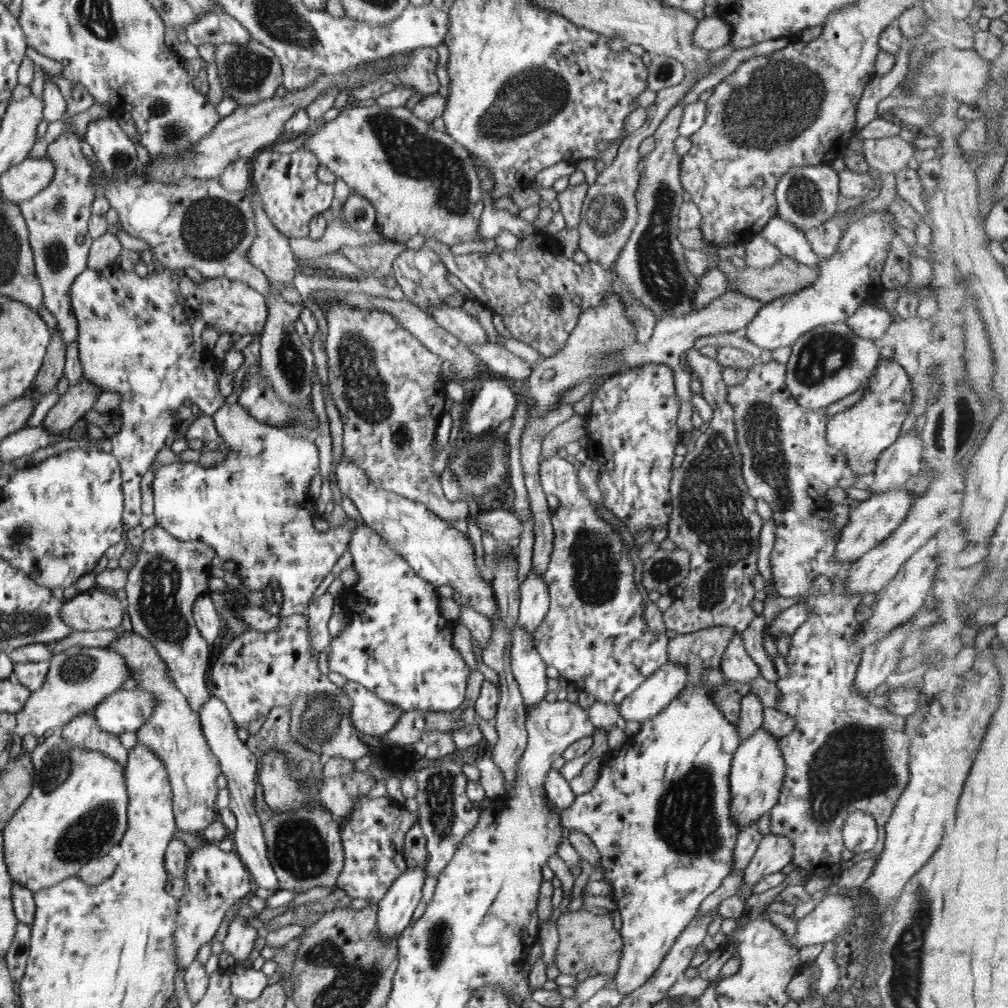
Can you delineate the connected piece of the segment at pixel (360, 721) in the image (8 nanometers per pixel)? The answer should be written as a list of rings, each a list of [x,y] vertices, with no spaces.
[[[339,681],[343,691],[351,700],[350,722],[364,732],[372,736],[386,734],[398,720],[403,711],[397,707],[384,702],[372,691],[354,681]]]

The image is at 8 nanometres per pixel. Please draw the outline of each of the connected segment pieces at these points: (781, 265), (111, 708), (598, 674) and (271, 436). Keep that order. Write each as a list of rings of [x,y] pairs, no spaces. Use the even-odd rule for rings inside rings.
[[[725,246],[726,256],[724,258],[724,254],[722,254],[722,261],[719,262],[718,268],[723,272],[724,276],[726,276],[725,283],[729,286],[730,291],[738,291],[743,295],[758,299],[762,304],[766,304],[771,300],[776,300],[778,297],[784,296],[785,294],[792,294],[810,286],[818,277],[819,277],[819,264],[818,267],[811,267],[801,262],[796,262],[788,256],[781,255],[778,259],[778,262],[775,262],[771,267],[764,267],[763,269],[746,267],[742,271],[742,269],[736,269],[730,261],[728,261],[728,257],[732,254],[732,248],[728,248]],[[731,281],[736,282],[736,285],[731,287]]]
[[[138,687],[131,690],[120,689],[101,701],[100,704],[97,704],[94,709],[95,718],[103,731],[111,732],[118,736],[127,731],[136,733],[150,719],[155,704],[157,704],[157,698],[150,691],[144,691]]]
[[[550,457],[544,459],[544,461],[539,462],[539,480],[540,486],[546,495],[554,495],[558,499],[558,508],[555,510],[554,516],[552,516],[551,523],[553,524],[553,549],[550,555],[550,564],[548,566],[548,572],[544,574],[544,582],[546,582],[546,587],[549,588],[549,611],[546,616],[542,619],[540,626],[535,630],[533,634],[533,641],[535,642],[535,649],[538,654],[542,657],[542,660],[547,664],[547,666],[554,666],[558,672],[559,676],[563,676],[569,682],[577,685],[581,691],[588,692],[592,694],[596,701],[603,703],[614,703],[620,704],[629,694],[632,694],[654,671],[657,671],[663,664],[666,664],[669,660],[668,658],[668,641],[669,638],[666,637],[663,632],[652,632],[648,628],[648,623],[645,619],[645,603],[642,599],[642,595],[638,589],[636,589],[636,584],[634,584],[634,562],[630,560],[630,552],[628,547],[620,538],[620,534],[614,531],[614,526],[608,523],[602,514],[600,514],[600,509],[586,496],[584,496],[584,488],[582,484],[578,482],[578,467],[566,462],[565,459],[556,457]]]
[[[225,402],[212,416],[216,431],[223,439],[223,442],[229,446],[230,453],[227,454],[226,459],[221,464],[218,464],[214,468],[203,468],[199,463],[182,464],[180,461],[172,464],[164,464],[162,468],[160,466],[154,468],[154,482],[152,482],[154,494],[153,514],[156,517],[157,524],[178,540],[204,543],[210,548],[213,548],[215,554],[222,558],[222,560],[233,561],[236,564],[236,574],[240,577],[243,586],[248,588],[248,590],[264,590],[266,587],[271,586],[271,580],[274,578],[283,592],[283,603],[280,609],[290,615],[305,613],[310,602],[312,602],[310,599],[316,587],[320,586],[326,576],[333,571],[343,552],[346,552],[347,548],[349,548],[349,542],[352,538],[355,525],[352,523],[347,528],[346,533],[343,532],[343,529],[334,530],[334,528],[330,528],[326,532],[321,532],[312,525],[313,516],[317,513],[309,486],[314,476],[320,472],[319,451],[312,438],[290,437],[286,432],[283,432],[282,428],[274,428],[266,426],[266,424],[261,424],[259,420],[248,414],[248,411],[244,410],[238,402],[234,404]]]

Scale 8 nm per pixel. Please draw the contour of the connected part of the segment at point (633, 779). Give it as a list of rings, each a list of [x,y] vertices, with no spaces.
[[[708,667],[703,675],[698,678],[701,680],[701,685],[688,687],[669,704],[669,706],[650,720],[640,725],[640,730],[637,734],[628,737],[626,742],[620,749],[610,749],[606,758],[601,763],[601,771],[594,786],[586,792],[575,796],[574,802],[568,808],[559,812],[561,816],[561,825],[564,828],[569,828],[570,832],[584,833],[594,843],[594,846],[601,854],[601,867],[604,871],[604,880],[610,881],[613,892],[610,896],[616,902],[616,906],[622,917],[622,927],[620,935],[622,936],[622,957],[618,964],[615,980],[616,990],[623,994],[626,998],[628,994],[632,994],[634,990],[642,988],[658,970],[658,966],[662,964],[664,956],[670,952],[670,948],[674,942],[678,940],[678,936],[682,934],[684,928],[698,915],[698,910],[702,905],[702,901],[712,894],[721,884],[722,881],[731,873],[734,864],[734,847],[737,843],[739,828],[731,815],[731,792],[730,792],[730,769],[731,760],[733,759],[734,751],[741,743],[739,732],[735,725],[730,723],[724,717],[724,714],[714,706],[712,695],[707,691],[707,686],[722,686],[725,684],[722,670],[720,668]]]

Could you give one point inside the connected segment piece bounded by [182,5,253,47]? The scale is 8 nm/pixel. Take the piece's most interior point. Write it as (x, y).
(215, 27)

